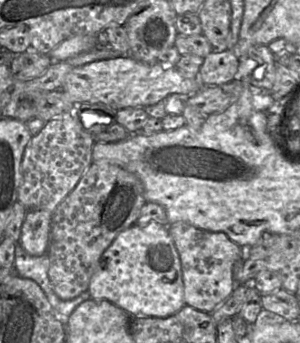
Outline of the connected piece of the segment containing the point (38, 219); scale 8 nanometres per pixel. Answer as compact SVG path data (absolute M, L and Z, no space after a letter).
M28 210L21 229L20 244L32 256L41 256L50 243L52 212Z

